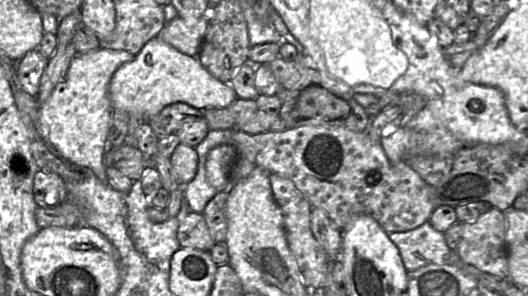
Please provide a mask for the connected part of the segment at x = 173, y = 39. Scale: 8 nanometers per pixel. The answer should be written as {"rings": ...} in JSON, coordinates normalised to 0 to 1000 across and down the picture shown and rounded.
{"rings":[[[339,54],[314,78],[295,122],[345,179],[373,193],[394,88],[394,54],[347,64]]]}

